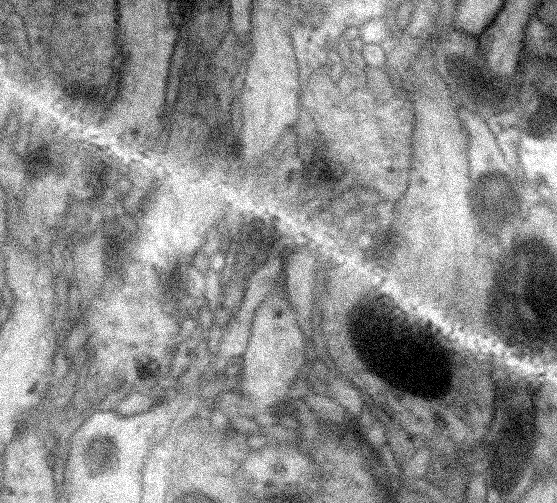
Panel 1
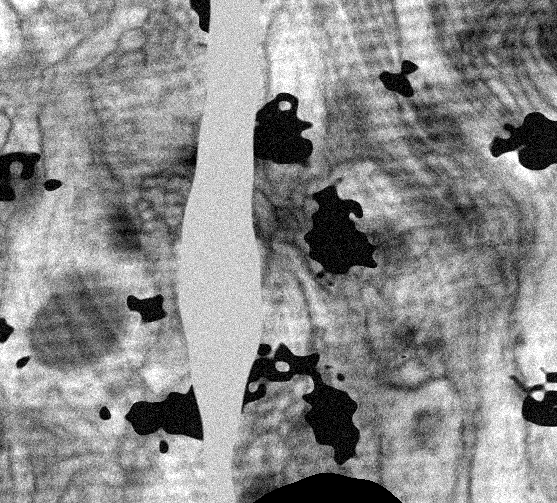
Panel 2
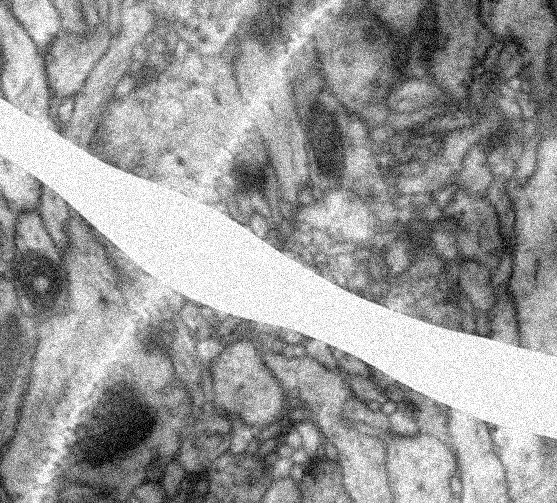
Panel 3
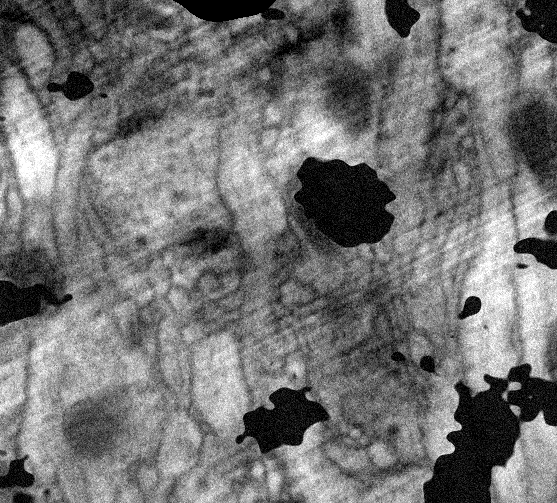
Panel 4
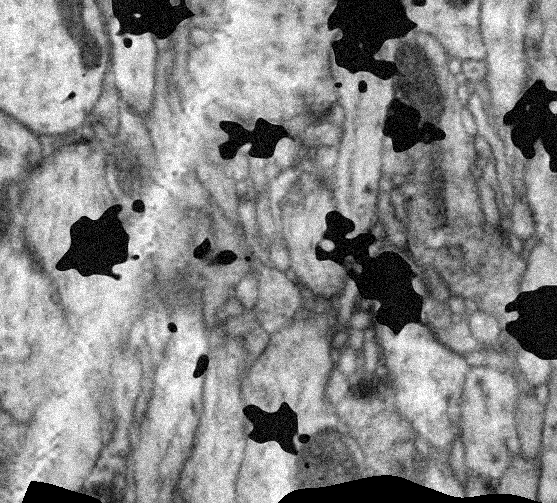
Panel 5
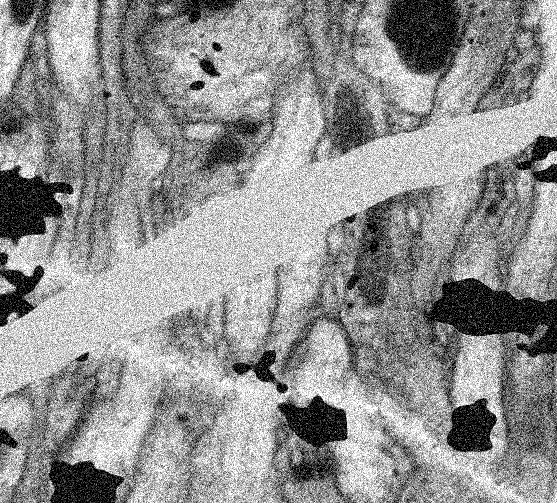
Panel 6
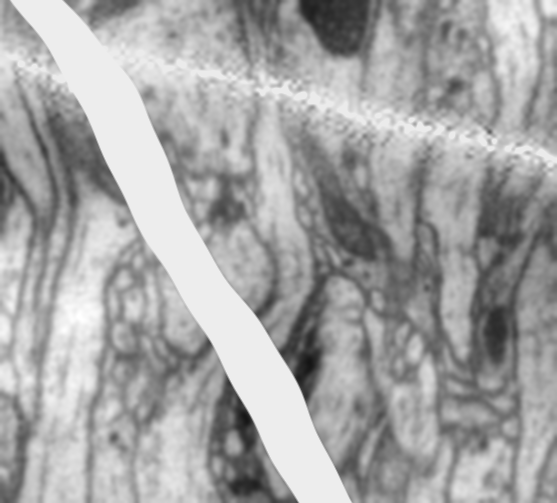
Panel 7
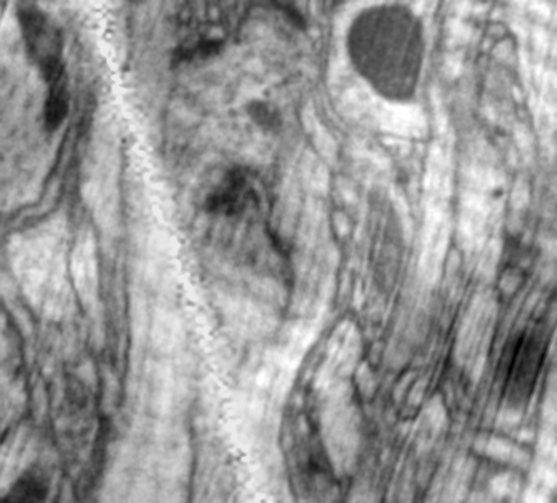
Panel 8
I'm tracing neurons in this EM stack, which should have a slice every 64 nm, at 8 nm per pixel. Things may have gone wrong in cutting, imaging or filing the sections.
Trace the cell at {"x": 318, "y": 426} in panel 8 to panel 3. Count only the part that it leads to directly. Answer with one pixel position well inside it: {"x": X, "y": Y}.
{"x": 364, "y": 457}

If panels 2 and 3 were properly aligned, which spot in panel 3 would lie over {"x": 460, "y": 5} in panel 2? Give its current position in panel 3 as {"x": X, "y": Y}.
{"x": 468, "y": 30}

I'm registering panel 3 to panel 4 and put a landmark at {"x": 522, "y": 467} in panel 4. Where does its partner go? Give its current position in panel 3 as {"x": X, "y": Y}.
{"x": 531, "y": 451}

